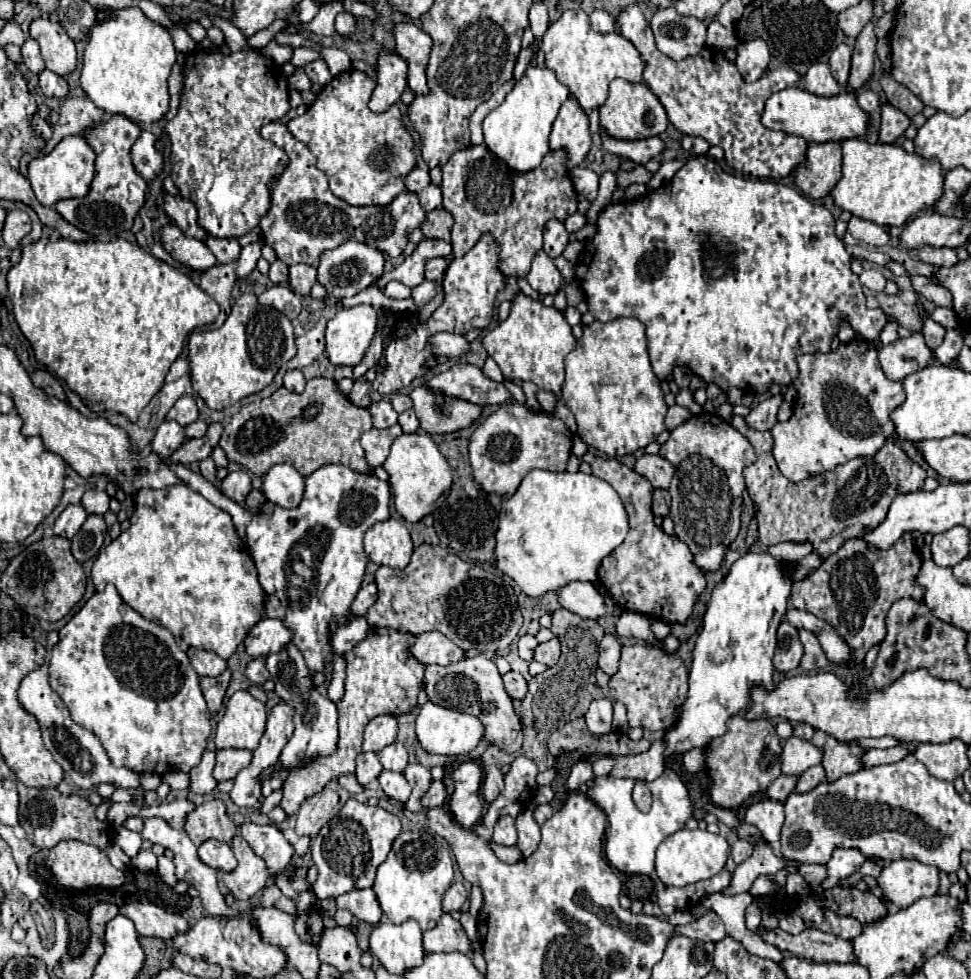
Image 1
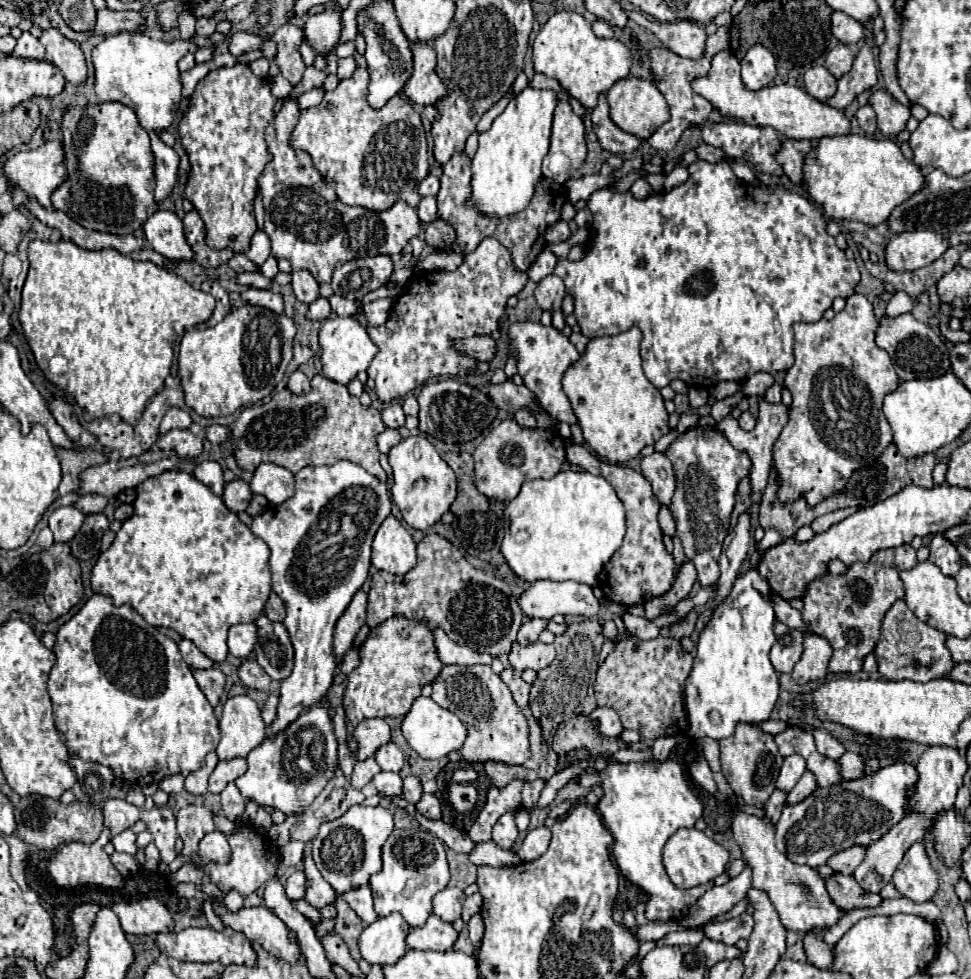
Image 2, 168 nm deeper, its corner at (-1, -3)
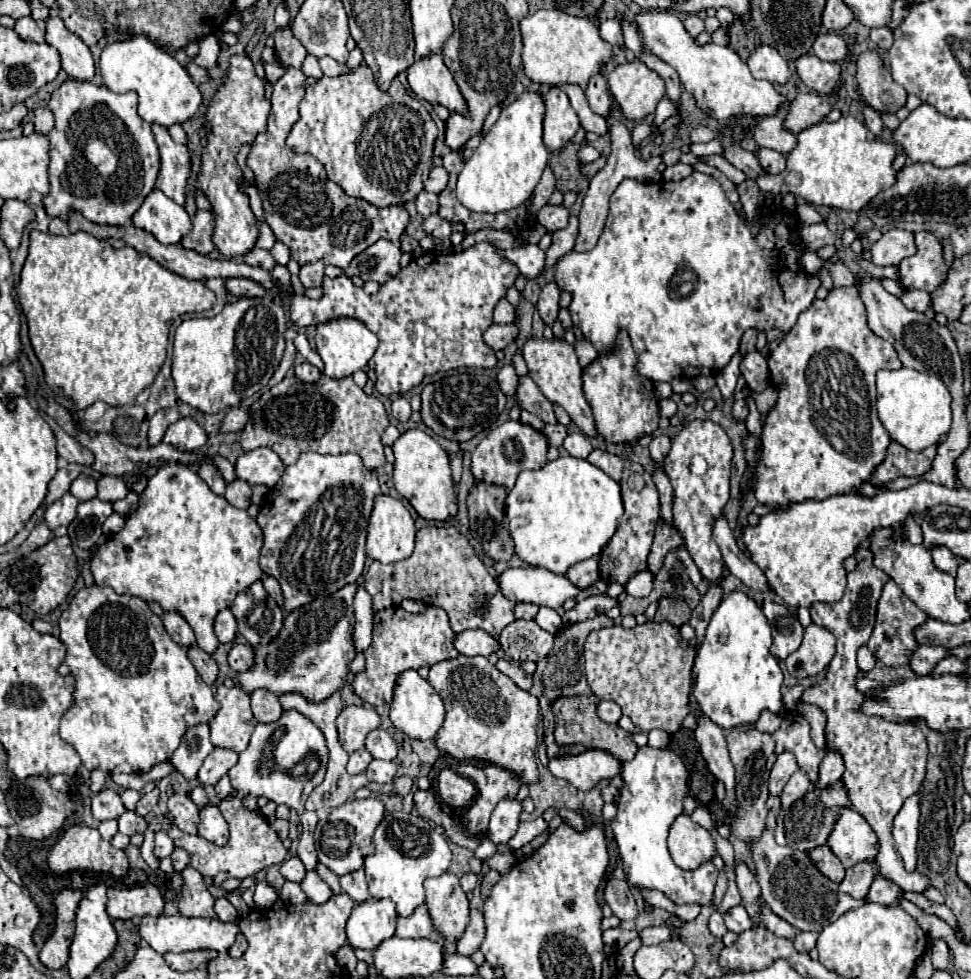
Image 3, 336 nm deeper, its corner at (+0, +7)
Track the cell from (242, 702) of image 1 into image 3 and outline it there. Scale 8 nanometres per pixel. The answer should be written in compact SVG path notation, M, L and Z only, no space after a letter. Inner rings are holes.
M219 686L215 698L221 708L209 724L213 746L243 752L257 724L251 712L251 696L239 686Z

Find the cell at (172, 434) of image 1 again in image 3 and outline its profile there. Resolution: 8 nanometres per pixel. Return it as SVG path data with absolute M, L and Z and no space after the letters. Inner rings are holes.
M179 418L167 428L163 442L175 446L177 450L191 452L199 450L207 442L207 434L193 418Z

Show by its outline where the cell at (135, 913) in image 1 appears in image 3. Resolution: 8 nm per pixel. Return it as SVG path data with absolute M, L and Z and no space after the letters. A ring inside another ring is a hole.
M137 886L137 888L109 888L107 890L107 914L113 920L129 920L143 916L161 916L163 914L163 896L155 886Z

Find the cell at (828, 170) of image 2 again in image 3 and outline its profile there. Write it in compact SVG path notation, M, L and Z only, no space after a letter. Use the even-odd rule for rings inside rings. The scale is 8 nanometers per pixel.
M843 116L837 122L817 122L797 134L797 148L787 158L787 168L773 176L773 174L761 174L755 178L761 192L767 194L795 194L805 198L809 204L823 204L839 210L863 210L879 192L891 188L897 182L897 170L893 168L893 160L897 158L897 148L893 142L883 142L881 138L875 138L875 134L855 120L853 116Z

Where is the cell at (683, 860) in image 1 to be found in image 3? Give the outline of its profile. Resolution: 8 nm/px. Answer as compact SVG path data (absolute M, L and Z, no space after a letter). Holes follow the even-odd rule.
M681 814L673 822L667 842L673 862L683 870L695 870L717 856L715 838L711 832L695 824L687 814Z

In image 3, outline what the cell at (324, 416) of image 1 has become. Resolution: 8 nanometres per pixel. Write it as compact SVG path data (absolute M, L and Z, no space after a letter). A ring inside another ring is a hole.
M297 334L295 338L295 346L299 350L299 354L315 364L321 370L321 378L315 384L305 384L301 380L293 378L283 378L279 384L275 384L271 390L263 392L259 400L253 402L253 406L249 408L249 422L245 424L243 432L241 432L241 448L245 452L251 452L259 446L267 446L267 448L275 448L273 452L279 454L279 458L289 466L295 464L299 460L301 452L319 452L319 454L345 454L345 452L355 452L363 458L365 466L371 470L377 470L385 464L385 456L383 456L383 444L381 444L381 434L383 430L389 426L389 416L385 412L385 406L381 404L379 398L375 396L365 396L365 392L353 382L353 378L327 378L323 374L323 360L319 358L319 354L309 346L307 336L305 334Z

